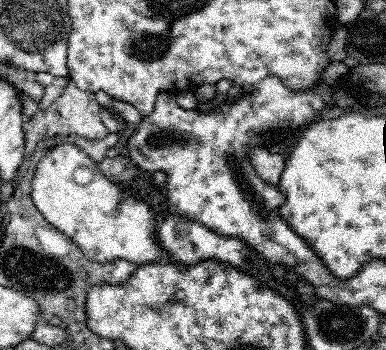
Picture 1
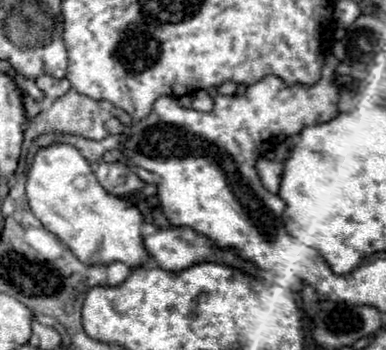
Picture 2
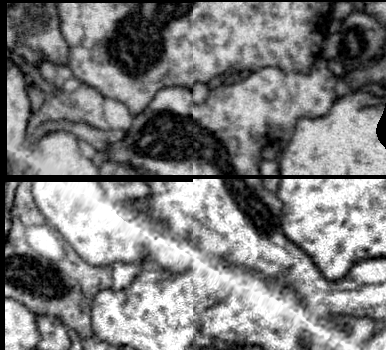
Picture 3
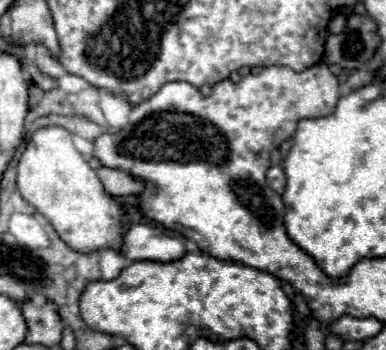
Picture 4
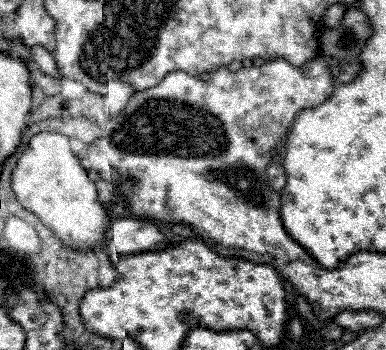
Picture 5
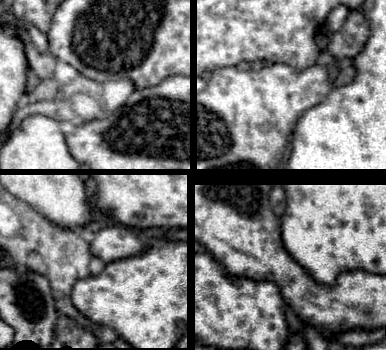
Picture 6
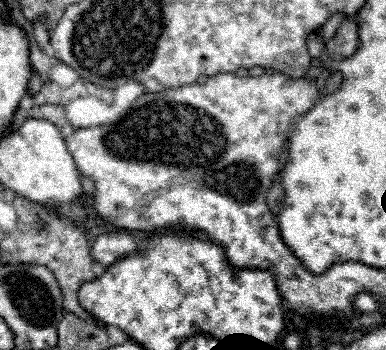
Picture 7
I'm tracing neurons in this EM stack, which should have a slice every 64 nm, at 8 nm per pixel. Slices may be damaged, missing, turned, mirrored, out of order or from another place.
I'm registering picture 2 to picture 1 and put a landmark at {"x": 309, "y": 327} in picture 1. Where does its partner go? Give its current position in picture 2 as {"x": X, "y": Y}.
{"x": 310, "y": 322}

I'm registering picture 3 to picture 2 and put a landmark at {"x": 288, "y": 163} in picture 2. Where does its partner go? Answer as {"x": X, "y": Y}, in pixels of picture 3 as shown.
{"x": 285, "y": 157}

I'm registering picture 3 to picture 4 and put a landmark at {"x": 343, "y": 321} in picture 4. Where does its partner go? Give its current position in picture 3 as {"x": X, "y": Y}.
{"x": 337, "y": 325}

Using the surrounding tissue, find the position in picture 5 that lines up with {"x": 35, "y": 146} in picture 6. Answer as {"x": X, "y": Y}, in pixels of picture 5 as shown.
{"x": 40, "y": 160}

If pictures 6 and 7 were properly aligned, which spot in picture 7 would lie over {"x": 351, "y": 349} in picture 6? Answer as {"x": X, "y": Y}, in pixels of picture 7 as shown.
{"x": 350, "y": 339}

